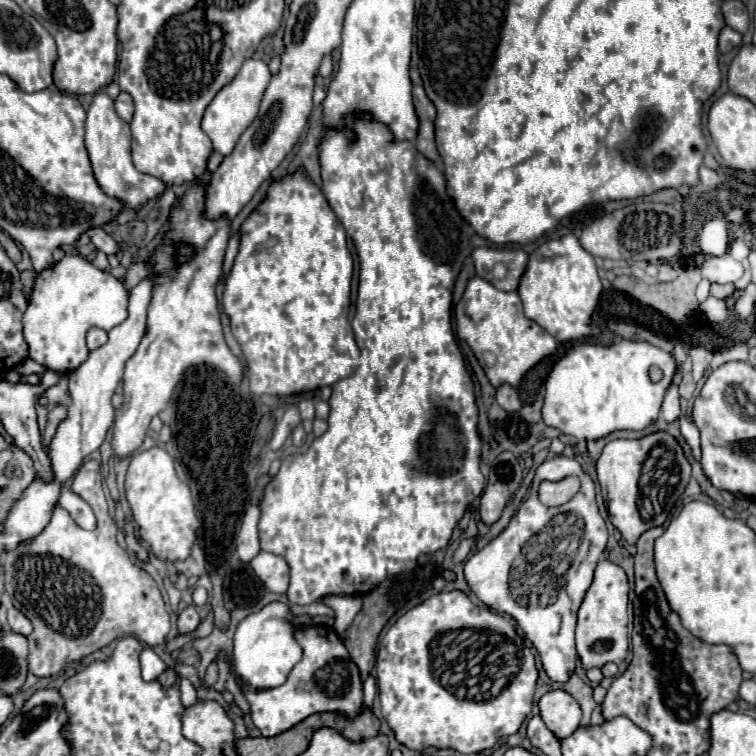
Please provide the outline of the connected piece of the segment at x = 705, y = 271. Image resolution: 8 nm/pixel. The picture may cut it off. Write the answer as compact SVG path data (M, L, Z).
M730 254L718 256L718 258L706 258L702 264L702 276L716 284L734 284L742 278L744 268L740 262L736 262Z

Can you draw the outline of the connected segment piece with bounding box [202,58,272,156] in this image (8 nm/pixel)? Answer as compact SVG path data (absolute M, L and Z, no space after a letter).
M250 58L242 64L240 72L236 74L236 78L226 84L216 96L214 100L208 104L206 112L204 112L204 118L202 118L202 130L210 136L212 144L214 144L214 150L220 152L222 156L228 156L238 138L242 136L242 132L252 124L252 120L256 118L258 114L258 106L260 106L260 100L262 100L262 94L270 82L270 70L268 66L262 62L262 60L256 60L256 58Z

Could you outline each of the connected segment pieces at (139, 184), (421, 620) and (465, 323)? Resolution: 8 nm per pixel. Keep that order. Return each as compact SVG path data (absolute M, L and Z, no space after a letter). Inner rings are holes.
M104 90L94 94L94 100L88 108L86 150L90 154L94 176L100 184L100 188L106 194L124 200L128 208L138 208L140 204L148 202L150 198L160 196L160 192L166 190L166 184L162 180L142 174L134 168L132 156L130 156L130 126L118 118L118 114L114 110L114 102L110 100L110 96Z
M460 590L430 596L400 616L378 648L376 674L382 716L398 744L416 752L434 746L452 748L462 754L482 752L492 748L504 734L518 732L532 710L538 678L534 656L522 646L514 626L502 614L474 606Z
M480 276L468 282L462 300L456 304L454 318L458 338L468 342L494 388L500 384L518 388L522 376L558 348L556 340L544 328L524 316L518 292L502 292Z

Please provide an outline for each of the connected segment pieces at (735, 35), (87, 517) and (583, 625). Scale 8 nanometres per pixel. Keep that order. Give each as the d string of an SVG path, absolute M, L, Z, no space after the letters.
M724 26L720 36L718 36L718 50L720 50L720 54L726 54L732 48L740 46L740 42L742 42L742 34L732 30L732 28L728 28L728 26Z
M66 486L62 488L58 504L60 504L64 510L70 512L70 516L74 518L74 522L76 522L80 528L84 528L84 530L96 528L96 516L94 516L94 512L92 512L92 508L90 508L80 496L76 496L70 488L66 488Z
M602 560L596 566L594 582L588 588L582 606L578 610L578 626L576 626L576 648L582 666L594 668L604 666L606 662L620 664L628 654L628 578L626 572L612 564L610 560Z

